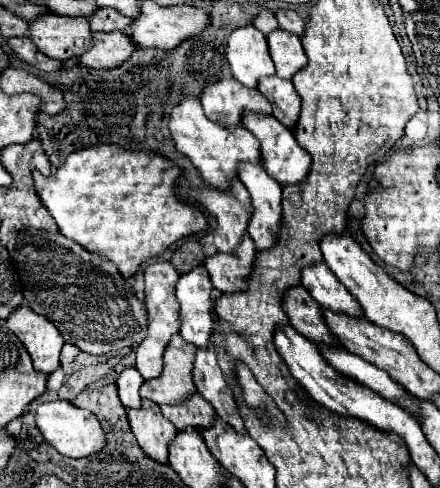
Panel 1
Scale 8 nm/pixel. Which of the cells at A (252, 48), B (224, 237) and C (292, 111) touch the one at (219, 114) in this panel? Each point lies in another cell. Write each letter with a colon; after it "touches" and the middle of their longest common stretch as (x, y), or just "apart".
A: touches (244, 84)
B: apart
C: touches (266, 98)

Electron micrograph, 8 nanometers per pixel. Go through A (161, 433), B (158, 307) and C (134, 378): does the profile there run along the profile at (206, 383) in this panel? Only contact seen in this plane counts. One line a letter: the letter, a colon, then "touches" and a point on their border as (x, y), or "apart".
A: apart
B: apart
C: apart

